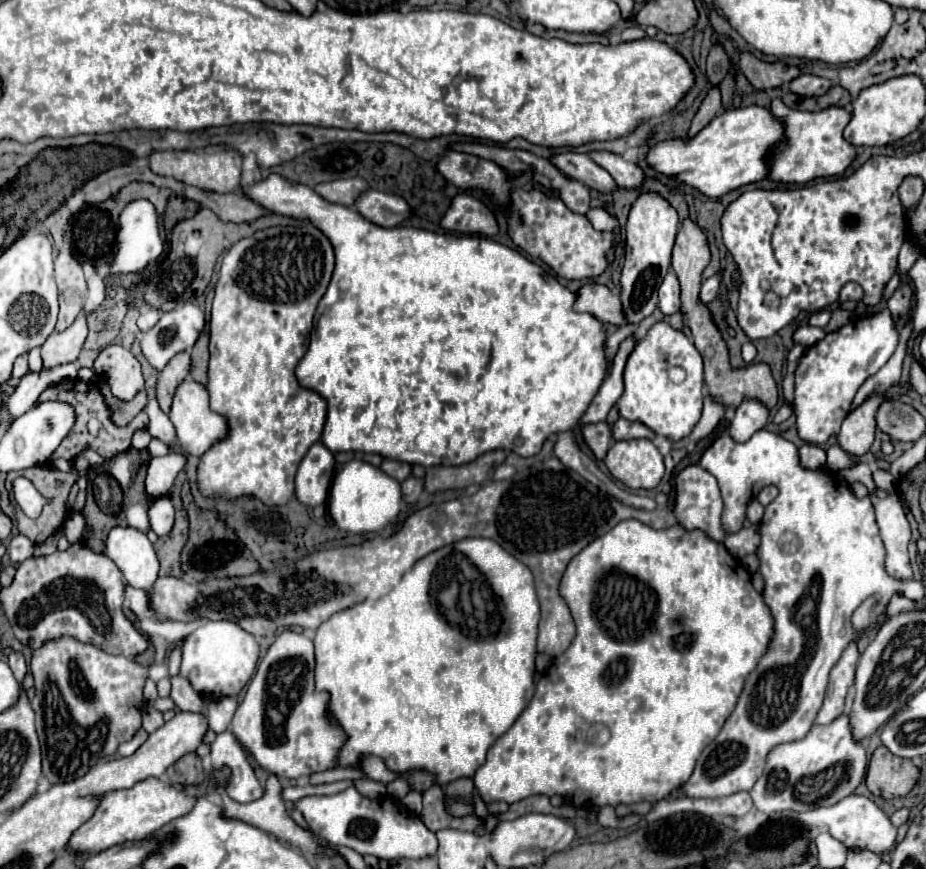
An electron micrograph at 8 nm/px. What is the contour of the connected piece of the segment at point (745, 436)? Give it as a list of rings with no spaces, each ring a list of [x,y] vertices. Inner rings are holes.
[[[744,400],[736,408],[728,432],[736,442],[746,442],[752,438],[752,434],[764,428],[766,418],[768,418],[768,408],[764,404],[760,404],[758,400]]]

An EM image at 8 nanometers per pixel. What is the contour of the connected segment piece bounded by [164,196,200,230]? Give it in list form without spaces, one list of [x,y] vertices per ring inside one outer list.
[[[176,196],[174,200],[170,198],[166,214],[164,214],[166,230],[172,230],[180,220],[192,218],[198,210],[200,210],[200,206],[196,202],[192,202],[192,200],[188,200],[188,198],[180,198],[180,196]]]

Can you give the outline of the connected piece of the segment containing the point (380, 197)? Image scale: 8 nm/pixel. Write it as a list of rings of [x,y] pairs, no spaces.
[[[380,190],[360,194],[360,198],[356,200],[356,210],[372,224],[378,224],[382,228],[394,228],[404,220],[410,220],[412,216],[412,208],[402,196],[386,194]]]

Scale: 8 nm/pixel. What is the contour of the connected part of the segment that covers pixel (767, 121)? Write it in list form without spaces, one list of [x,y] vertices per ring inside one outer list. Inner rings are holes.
[[[748,106],[732,108],[718,114],[702,132],[690,140],[668,140],[654,146],[648,154],[648,164],[658,172],[676,176],[682,184],[688,184],[710,198],[718,198],[734,188],[760,182],[770,174],[770,152],[782,142],[786,126],[768,108]]]

